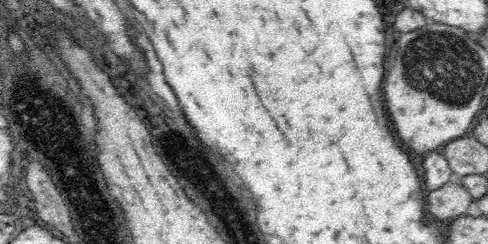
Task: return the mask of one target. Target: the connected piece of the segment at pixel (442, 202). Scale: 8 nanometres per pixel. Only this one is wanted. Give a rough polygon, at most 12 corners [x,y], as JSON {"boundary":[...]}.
{"boundary":[[455,179],[428,195],[436,219],[472,213],[470,192]]}

